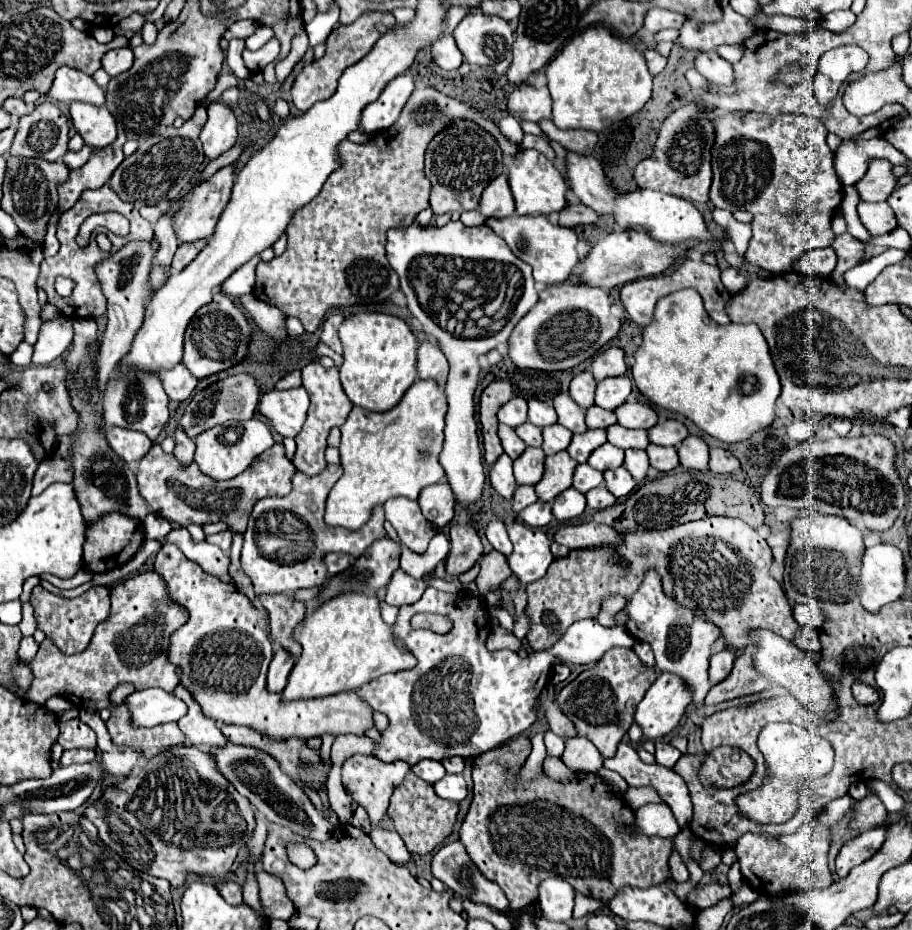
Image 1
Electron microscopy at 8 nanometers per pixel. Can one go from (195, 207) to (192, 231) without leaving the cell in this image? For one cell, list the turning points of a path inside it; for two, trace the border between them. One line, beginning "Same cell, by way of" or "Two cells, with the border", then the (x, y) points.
Same cell, by way of (194, 219)

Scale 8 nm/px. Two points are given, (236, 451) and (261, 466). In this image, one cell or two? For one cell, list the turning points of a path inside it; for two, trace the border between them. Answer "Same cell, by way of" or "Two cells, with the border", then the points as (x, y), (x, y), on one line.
Two cells, with the border (205, 475), (216, 481), (233, 479), (240, 475), (242, 471), (245, 471), (258, 455), (270, 449), (275, 443)

